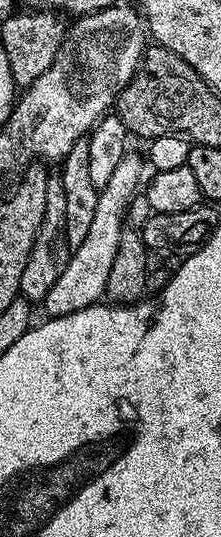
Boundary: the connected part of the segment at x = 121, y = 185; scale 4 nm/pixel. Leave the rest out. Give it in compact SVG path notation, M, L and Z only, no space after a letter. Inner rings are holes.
M133 150L126 151L123 162L119 162L119 166L115 170L115 174L111 174L107 186L100 188L95 202L95 214L91 221L91 230L87 233L87 238L83 238L83 242L78 248L72 249L63 274L59 274L59 282L55 282L55 286L51 286L51 294L47 294L47 298L43 301L44 315L46 317L52 318L54 316L75 314L79 310L90 308L92 304L98 303L105 296L107 278L111 278L111 266L115 263L115 250L119 250L119 238L127 227L126 216L129 204L132 202L133 196L138 194L143 184L143 176L141 180L141 160L143 164L142 153L140 156L139 153L133 152Z

